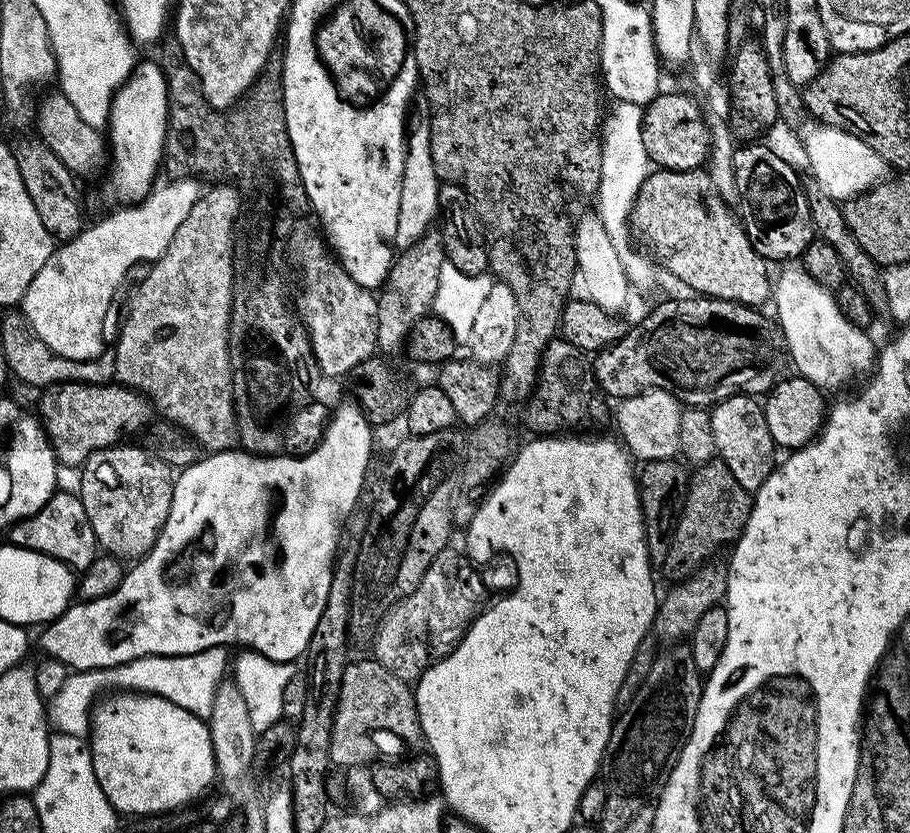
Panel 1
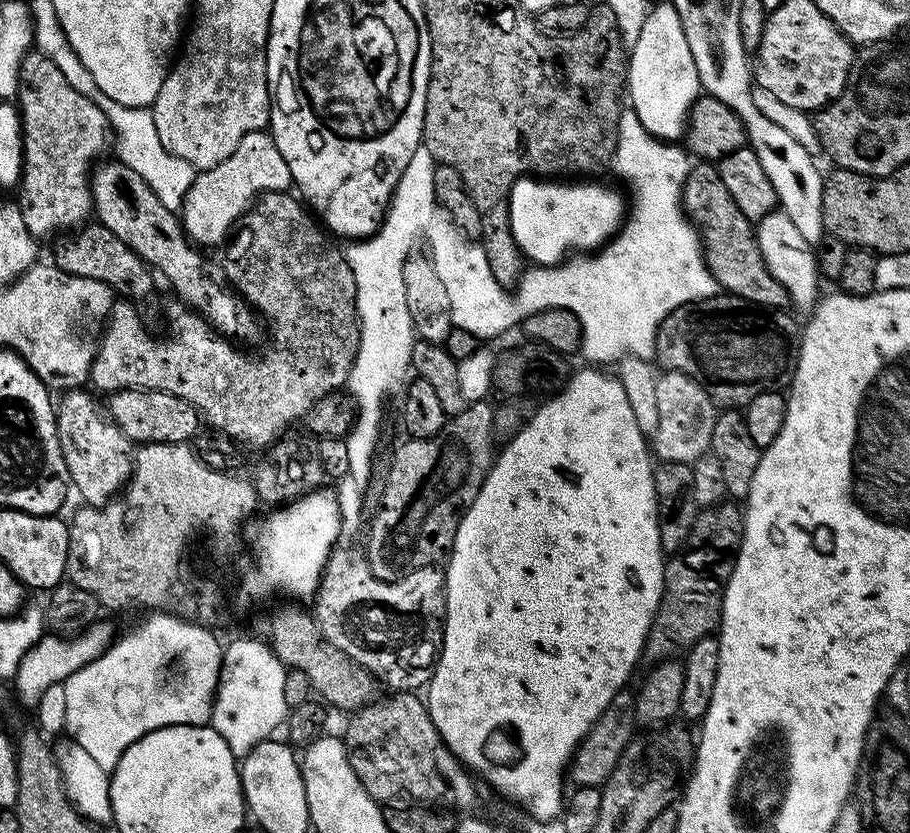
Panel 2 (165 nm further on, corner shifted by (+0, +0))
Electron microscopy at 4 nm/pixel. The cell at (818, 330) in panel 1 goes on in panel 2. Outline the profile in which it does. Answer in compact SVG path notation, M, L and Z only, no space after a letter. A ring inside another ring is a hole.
M777 210L766 214L755 225L756 241L762 250L762 258L770 270L770 274L788 291L788 299L793 305L797 304L800 308L811 310L816 307L821 295L820 282L822 275L817 268L817 253L813 245L802 238L798 226L790 222L790 218L783 210Z

